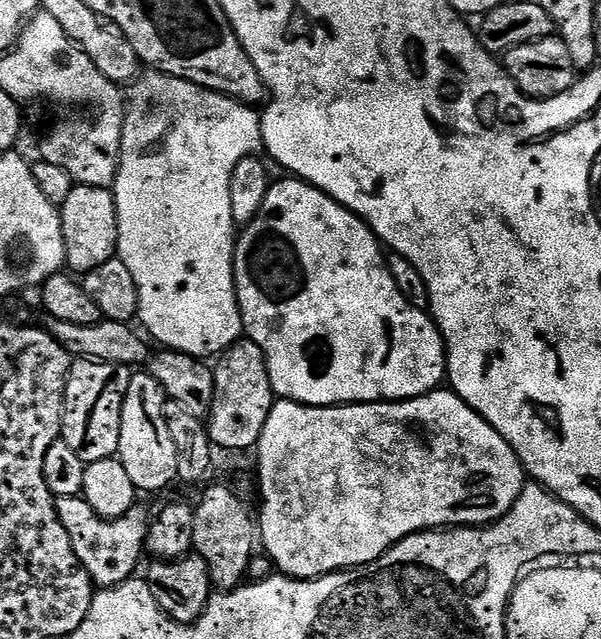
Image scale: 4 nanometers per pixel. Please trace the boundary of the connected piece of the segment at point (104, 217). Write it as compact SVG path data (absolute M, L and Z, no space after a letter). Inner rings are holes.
M74 185L60 207L60 216L67 248L67 264L72 273L88 272L101 266L102 262L114 259L118 251L119 235L115 198L110 189Z

